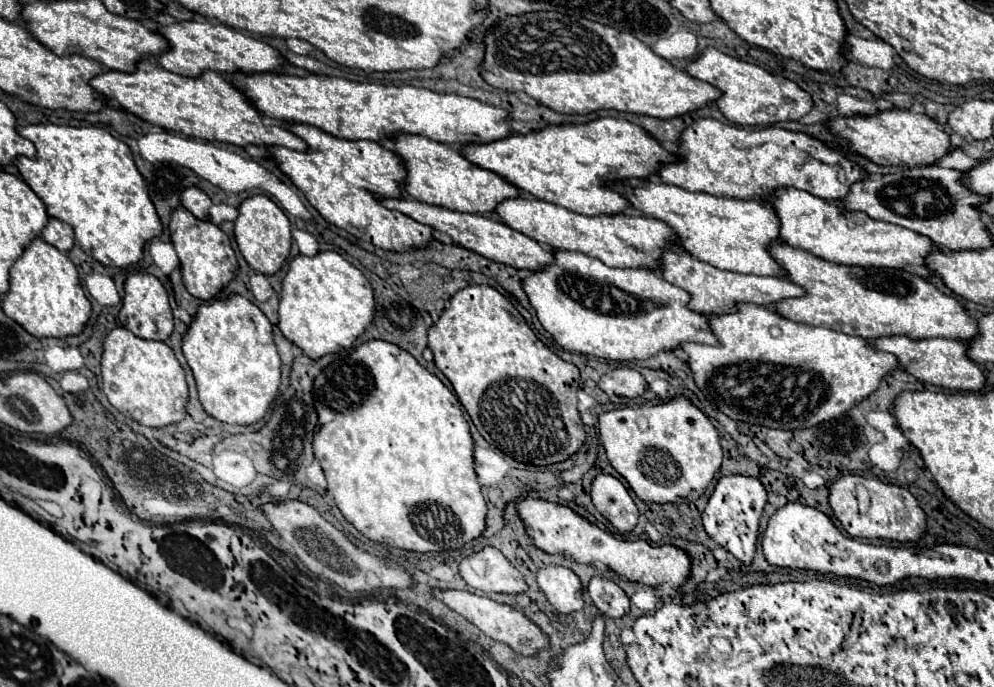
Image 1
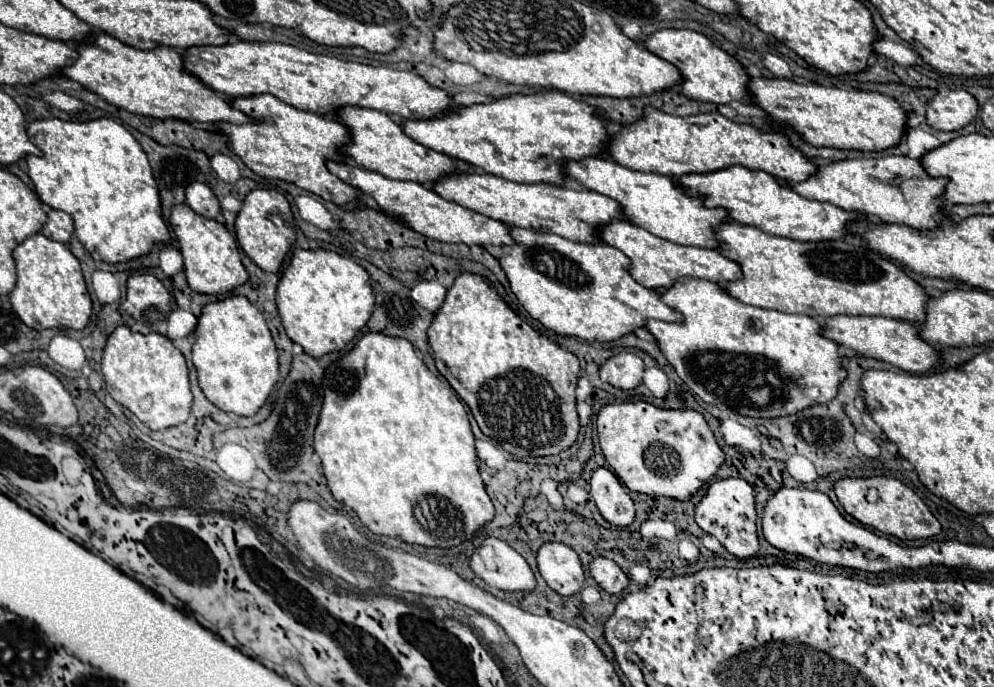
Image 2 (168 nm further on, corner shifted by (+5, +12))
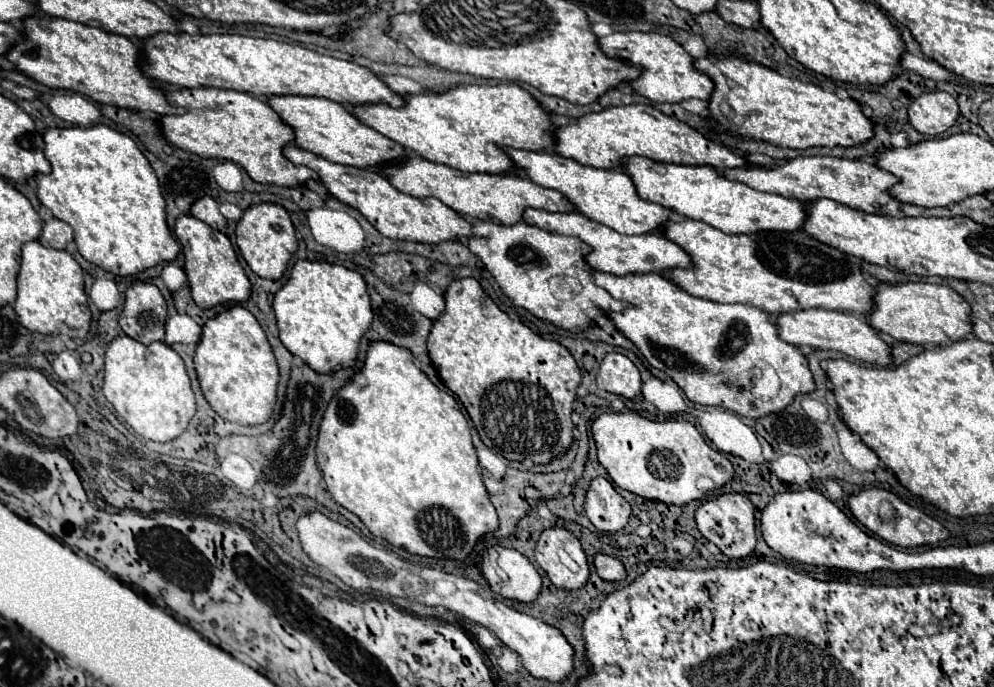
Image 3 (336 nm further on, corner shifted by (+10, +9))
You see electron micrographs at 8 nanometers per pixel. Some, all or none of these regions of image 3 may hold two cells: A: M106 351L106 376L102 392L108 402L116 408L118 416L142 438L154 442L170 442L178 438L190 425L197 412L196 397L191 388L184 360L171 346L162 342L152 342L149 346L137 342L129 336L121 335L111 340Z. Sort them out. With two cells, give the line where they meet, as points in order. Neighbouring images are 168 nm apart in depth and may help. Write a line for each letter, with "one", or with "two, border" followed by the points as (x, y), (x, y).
A: one

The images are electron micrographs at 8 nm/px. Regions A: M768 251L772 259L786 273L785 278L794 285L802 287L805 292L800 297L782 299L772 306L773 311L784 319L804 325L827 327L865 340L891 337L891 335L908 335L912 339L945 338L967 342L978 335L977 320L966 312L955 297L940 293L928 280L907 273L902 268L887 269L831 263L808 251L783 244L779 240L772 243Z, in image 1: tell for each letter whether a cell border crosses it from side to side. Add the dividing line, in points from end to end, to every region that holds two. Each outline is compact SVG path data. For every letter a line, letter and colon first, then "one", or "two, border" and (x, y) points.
A: one

